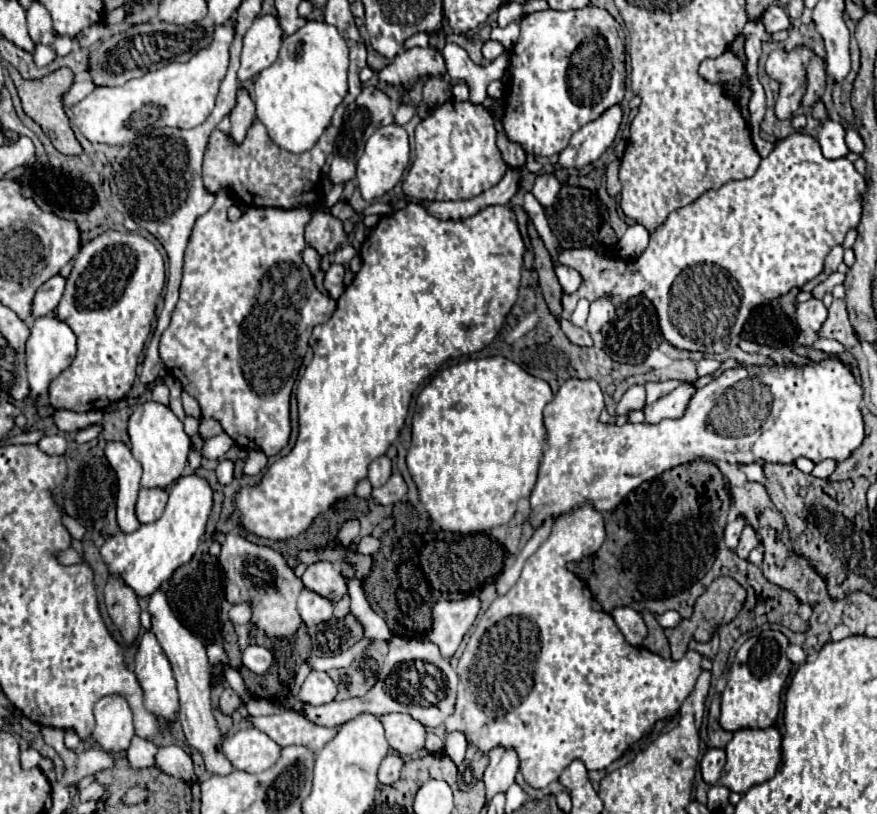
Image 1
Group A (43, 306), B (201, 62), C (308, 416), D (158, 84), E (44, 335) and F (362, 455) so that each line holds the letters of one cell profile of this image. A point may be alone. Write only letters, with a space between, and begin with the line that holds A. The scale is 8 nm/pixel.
A
B D
C F
E

